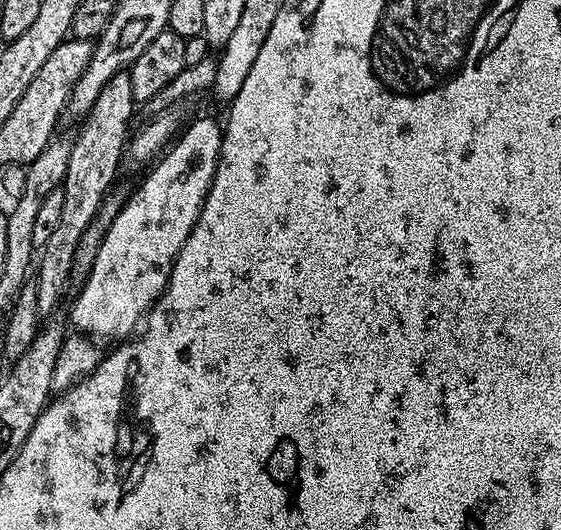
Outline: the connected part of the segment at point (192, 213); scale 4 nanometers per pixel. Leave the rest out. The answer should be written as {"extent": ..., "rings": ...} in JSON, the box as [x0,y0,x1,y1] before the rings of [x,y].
{"extent":[69,120,223,342],"rings":[[[197,120],[190,126],[189,133],[187,132],[188,128],[184,135],[148,169],[149,177],[131,192],[115,222],[111,222],[103,238],[103,246],[99,246],[99,254],[95,254],[95,266],[91,266],[89,277],[80,285],[81,293],[74,300],[73,309],[69,312],[74,326],[77,327],[74,329],[78,333],[100,338],[102,341],[113,340],[112,342],[121,342],[132,337],[142,327],[150,308],[157,303],[169,285],[169,275],[177,261],[179,250],[183,250],[183,242],[187,242],[203,210],[205,195],[213,185],[221,153],[223,128],[220,123],[216,124],[213,120]]]}

